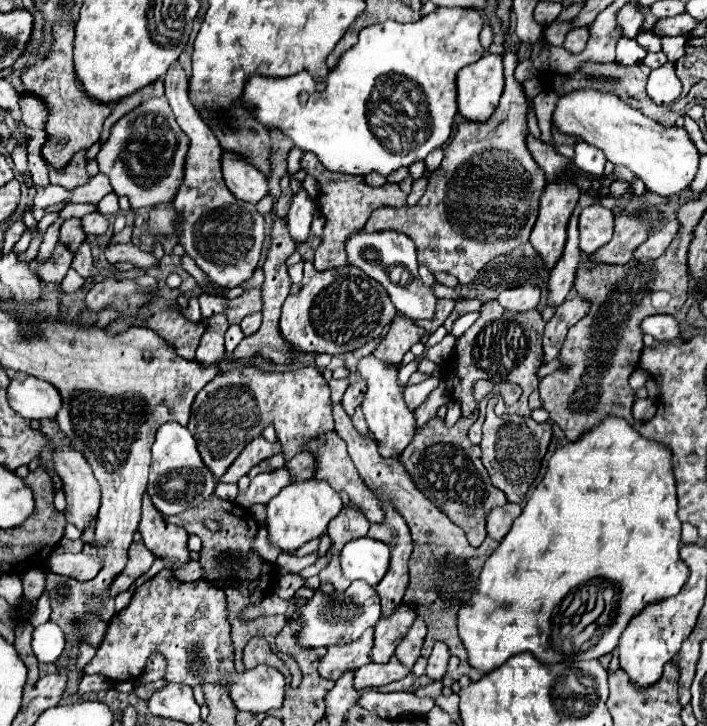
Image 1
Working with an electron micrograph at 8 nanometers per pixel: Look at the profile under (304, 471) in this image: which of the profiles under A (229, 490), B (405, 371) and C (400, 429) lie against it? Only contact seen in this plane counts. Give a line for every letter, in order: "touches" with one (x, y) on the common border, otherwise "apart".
A: apart
B: apart
C: apart

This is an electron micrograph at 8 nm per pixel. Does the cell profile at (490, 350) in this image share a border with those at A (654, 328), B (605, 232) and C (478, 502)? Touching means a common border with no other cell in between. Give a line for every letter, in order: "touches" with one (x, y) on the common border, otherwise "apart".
A: apart
B: apart
C: touches (470, 415)

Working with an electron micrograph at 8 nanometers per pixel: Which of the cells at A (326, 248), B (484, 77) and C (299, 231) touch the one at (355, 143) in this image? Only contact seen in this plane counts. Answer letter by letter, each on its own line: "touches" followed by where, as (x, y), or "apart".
A: touches (330, 169)
B: touches (456, 81)
C: apart

